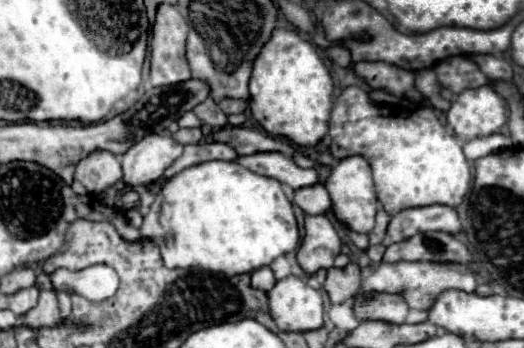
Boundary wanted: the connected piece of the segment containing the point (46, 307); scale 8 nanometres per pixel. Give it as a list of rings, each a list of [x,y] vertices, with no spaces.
[[[40,289],[38,305],[32,307],[32,309],[22,317],[22,325],[30,327],[30,329],[54,327],[54,325],[58,325],[58,323],[62,323],[62,321],[64,321],[64,317],[60,317],[56,293],[54,293],[54,291],[46,291],[46,289]]]

